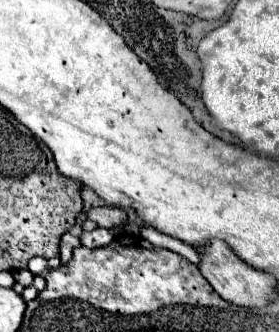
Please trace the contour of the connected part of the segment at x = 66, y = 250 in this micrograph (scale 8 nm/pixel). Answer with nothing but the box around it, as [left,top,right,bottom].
[61,233,81,263]

